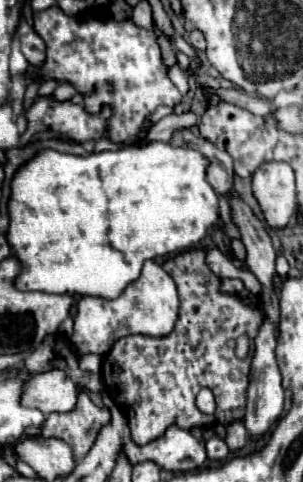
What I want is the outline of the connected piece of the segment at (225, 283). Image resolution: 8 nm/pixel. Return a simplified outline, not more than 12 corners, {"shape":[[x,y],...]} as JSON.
{"shape":[[222,279],[222,291],[238,295],[244,289],[240,279]]}

